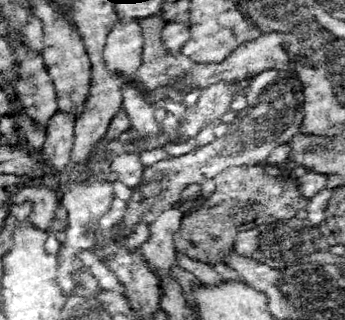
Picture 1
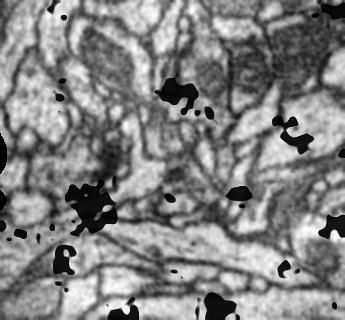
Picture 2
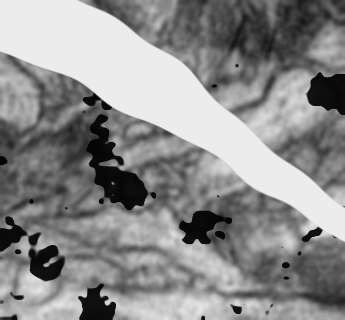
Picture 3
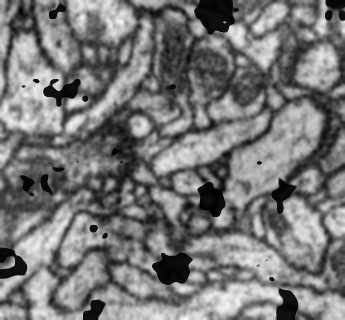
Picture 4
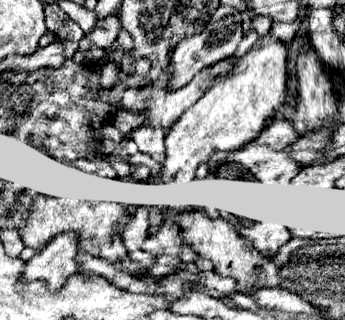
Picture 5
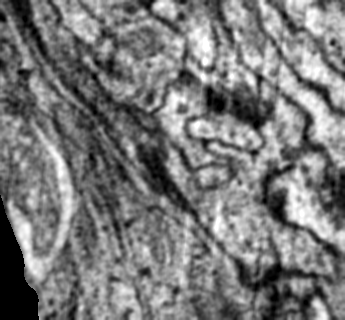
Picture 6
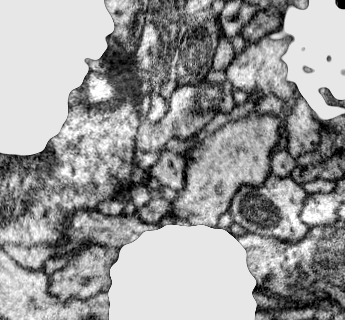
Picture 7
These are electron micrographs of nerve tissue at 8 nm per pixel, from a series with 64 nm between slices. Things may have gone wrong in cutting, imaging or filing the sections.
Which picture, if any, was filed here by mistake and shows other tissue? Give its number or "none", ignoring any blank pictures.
6

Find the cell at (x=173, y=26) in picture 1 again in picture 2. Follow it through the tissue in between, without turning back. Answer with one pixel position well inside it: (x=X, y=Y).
(x=27, y=143)

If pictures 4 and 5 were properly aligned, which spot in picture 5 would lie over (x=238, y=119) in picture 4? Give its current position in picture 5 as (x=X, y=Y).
(x=211, y=62)

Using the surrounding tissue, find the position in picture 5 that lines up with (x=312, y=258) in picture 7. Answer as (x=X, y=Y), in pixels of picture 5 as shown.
(x=289, y=266)

